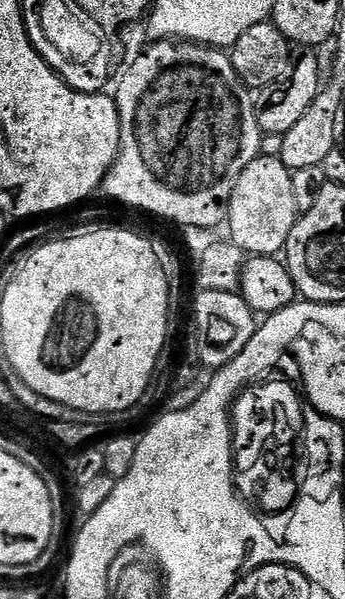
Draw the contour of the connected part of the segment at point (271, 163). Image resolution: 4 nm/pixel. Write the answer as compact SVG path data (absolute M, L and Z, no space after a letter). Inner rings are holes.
M260 156L244 168L236 188L232 192L232 200L228 211L229 237L232 242L250 256L278 256L285 251L286 241L297 224L300 212L296 208L296 192L292 192L292 171L283 163L281 157L266 158Z

